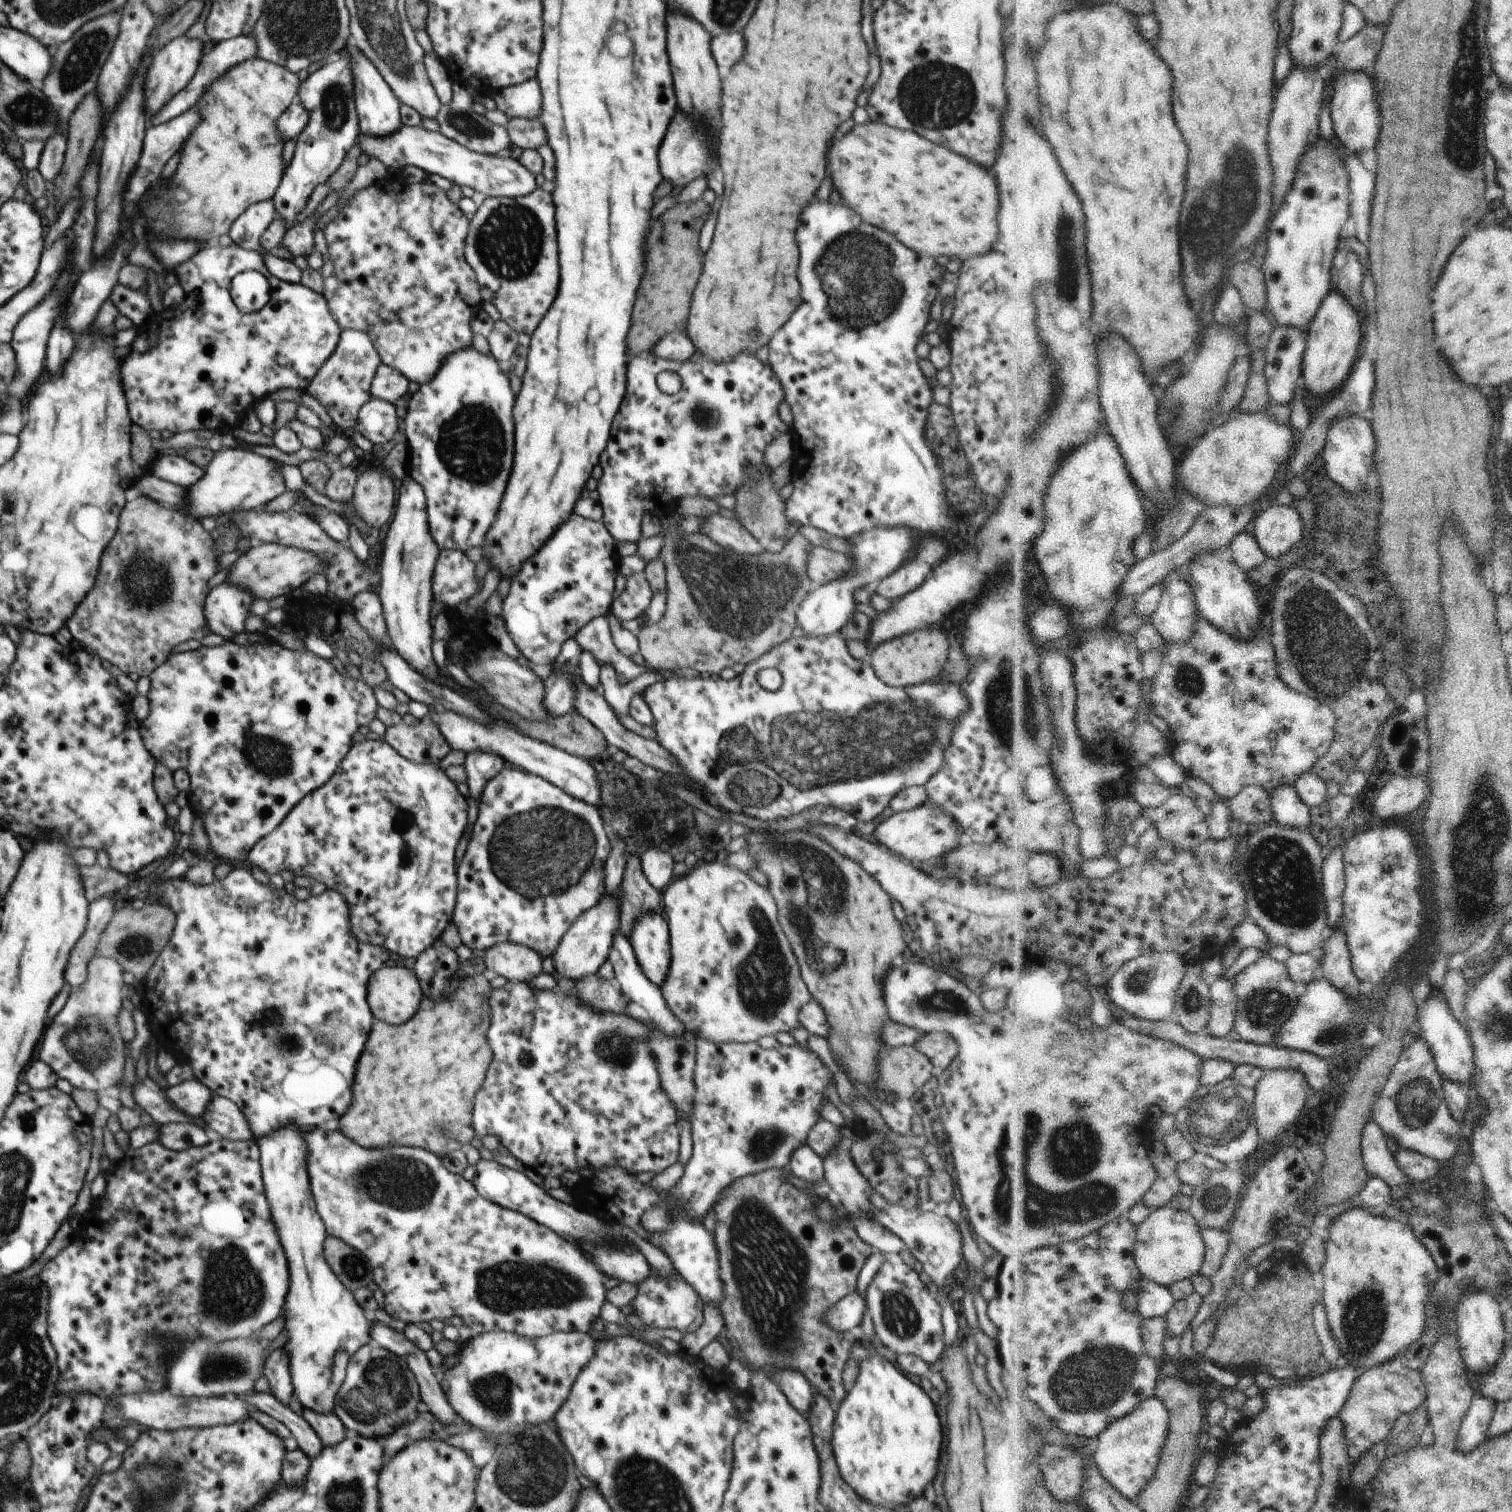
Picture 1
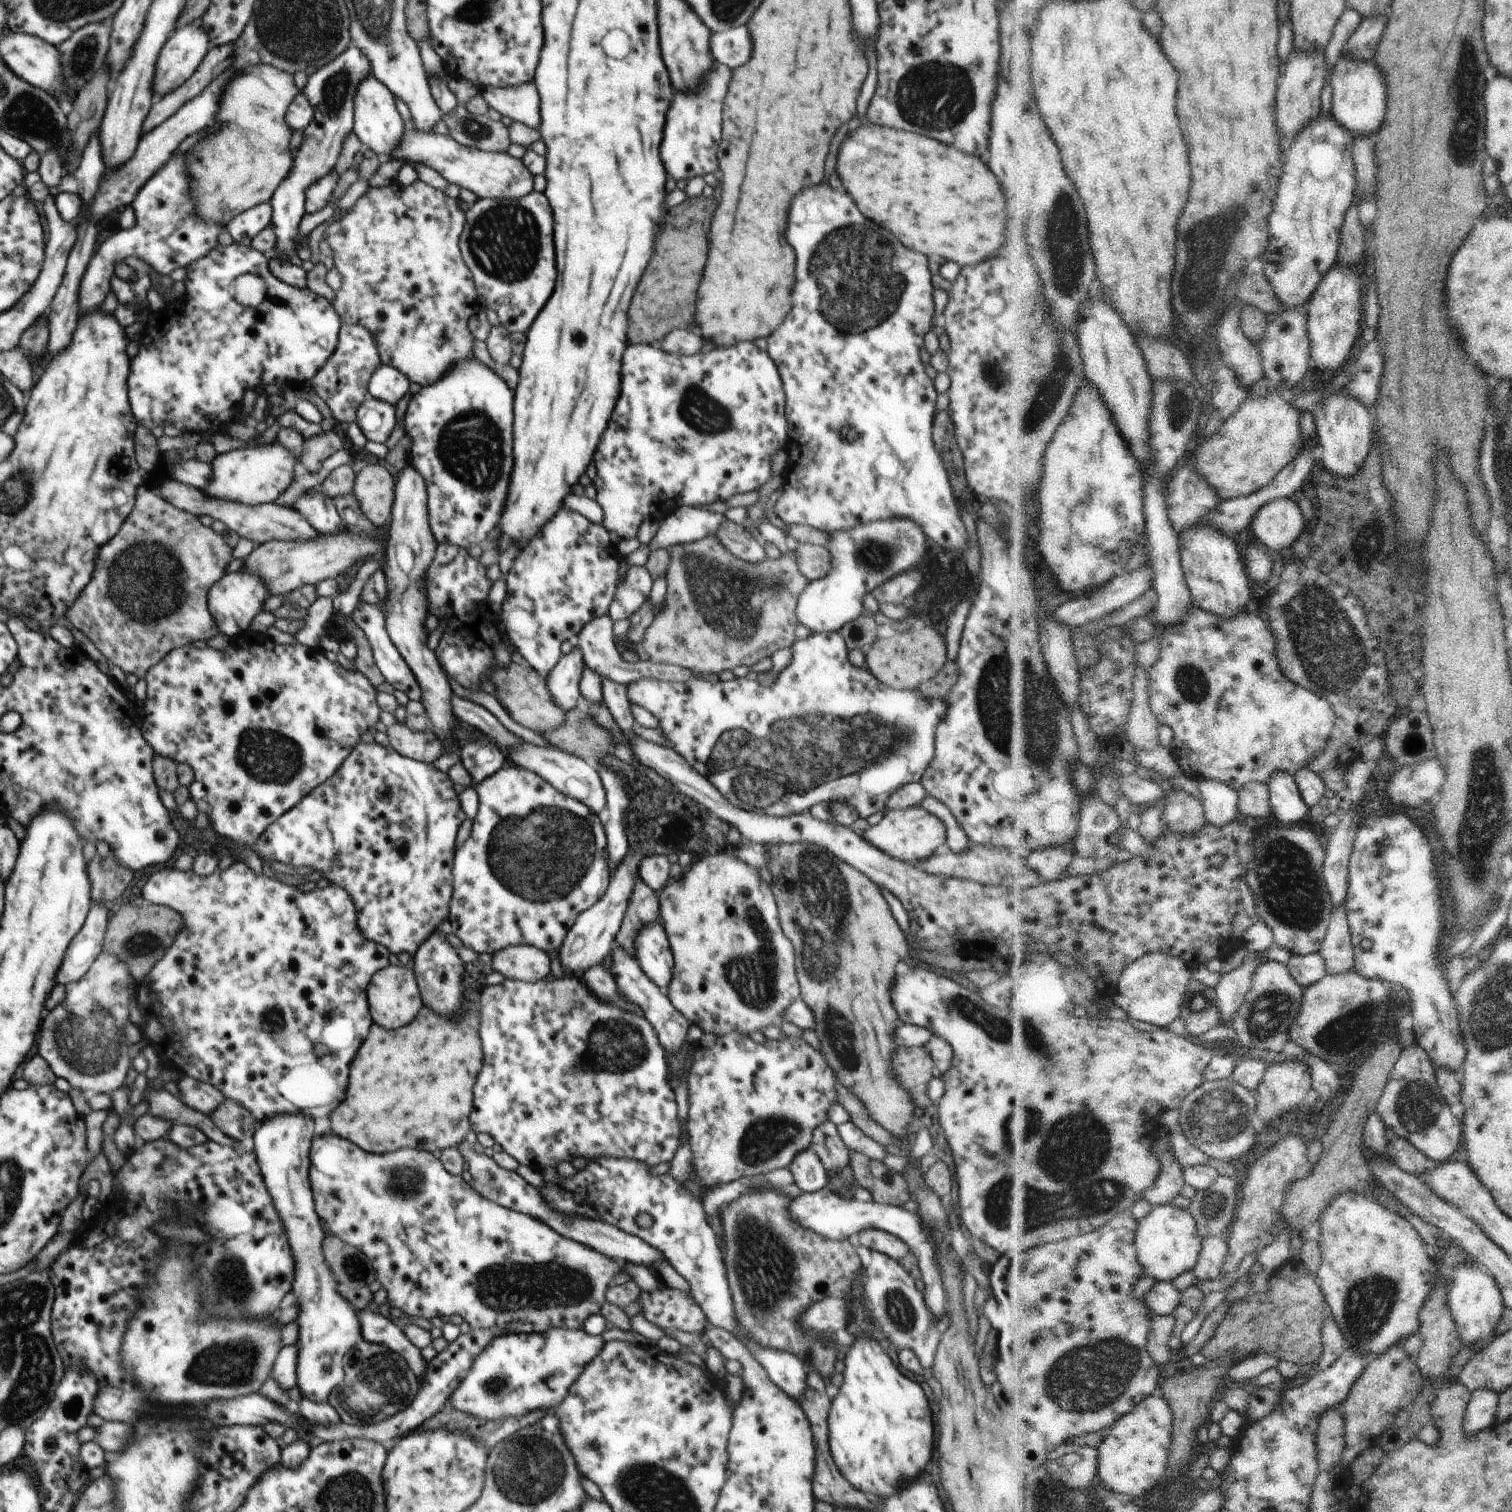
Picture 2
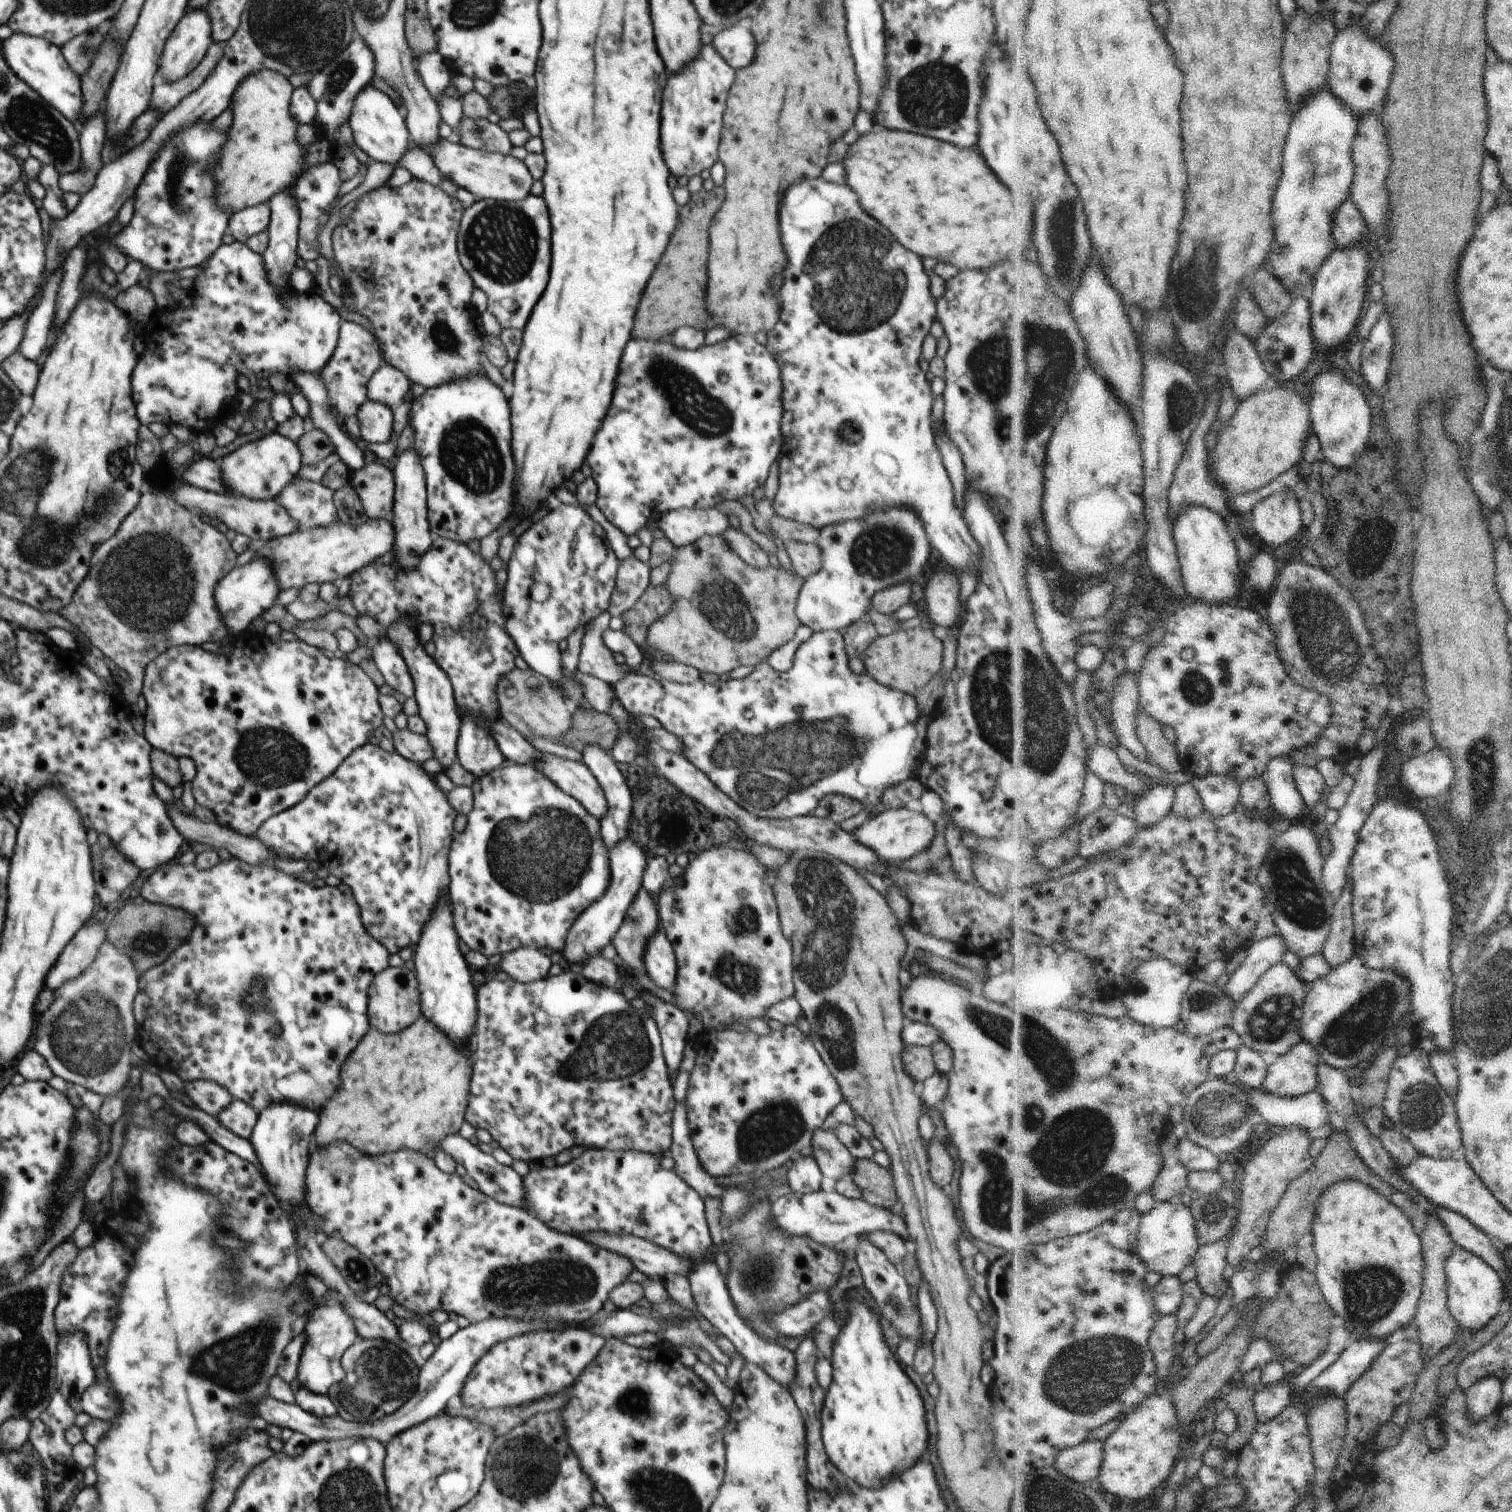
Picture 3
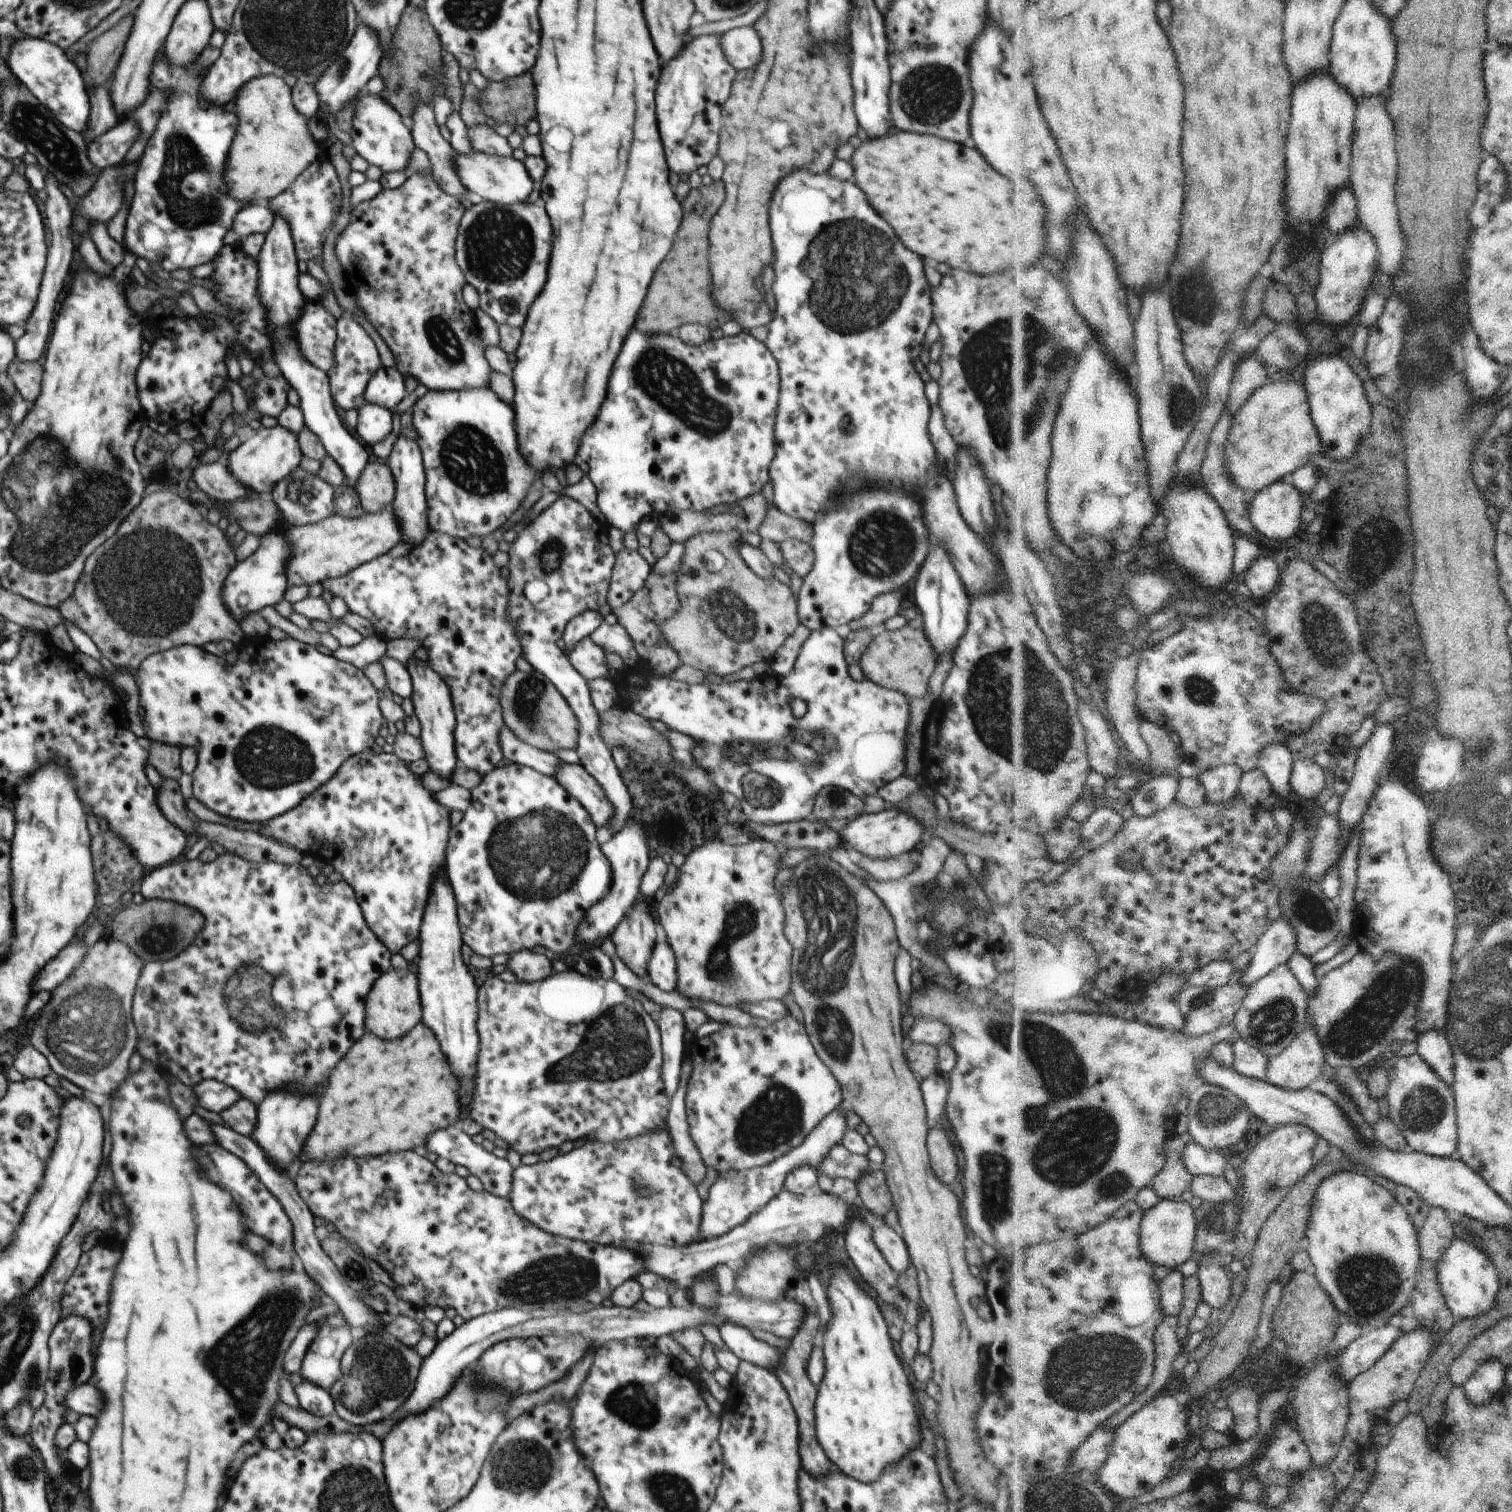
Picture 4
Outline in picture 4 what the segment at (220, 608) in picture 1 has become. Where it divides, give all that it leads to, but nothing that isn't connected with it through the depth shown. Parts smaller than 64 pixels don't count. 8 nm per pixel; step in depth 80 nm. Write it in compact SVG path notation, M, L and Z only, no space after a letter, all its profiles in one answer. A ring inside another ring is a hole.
M272 530L261 538L259 549L244 561L238 562L224 579L221 597L224 606L231 612L233 619L240 624L250 613L259 612L266 606L274 606L283 600L289 584L285 575L285 562L289 557L290 547L285 539L284 530Z

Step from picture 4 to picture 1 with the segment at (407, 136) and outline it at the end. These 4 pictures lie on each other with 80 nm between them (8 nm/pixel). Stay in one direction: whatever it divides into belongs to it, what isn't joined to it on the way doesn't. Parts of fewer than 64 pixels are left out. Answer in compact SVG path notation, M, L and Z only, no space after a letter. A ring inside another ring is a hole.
M346 44L340 55L351 59L351 69L354 79L354 96L357 117L359 118L359 132L364 135L383 137L395 133L402 122L400 121L400 101L392 92L390 85L378 72L376 65L354 44Z

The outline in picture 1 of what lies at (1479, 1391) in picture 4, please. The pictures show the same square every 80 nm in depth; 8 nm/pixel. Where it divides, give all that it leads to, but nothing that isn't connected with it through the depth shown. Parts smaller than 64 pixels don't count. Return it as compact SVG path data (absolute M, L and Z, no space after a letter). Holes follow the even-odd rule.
M1474 1394L1462 1429L1458 1432L1457 1448L1461 1453L1471 1453L1487 1439L1496 1405L1491 1397Z

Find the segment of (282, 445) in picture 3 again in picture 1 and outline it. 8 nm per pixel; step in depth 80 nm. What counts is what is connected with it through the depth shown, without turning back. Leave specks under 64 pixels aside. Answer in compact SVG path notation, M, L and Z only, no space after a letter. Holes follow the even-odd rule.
M223 447L221 450L212 453L210 464L204 469L204 474L197 484L193 484L186 489L187 495L181 504L180 512L200 522L201 518L206 518L206 516L221 520L222 517L226 517L231 513L264 508L265 504L287 491L284 479L279 473L280 465L282 464L252 451Z

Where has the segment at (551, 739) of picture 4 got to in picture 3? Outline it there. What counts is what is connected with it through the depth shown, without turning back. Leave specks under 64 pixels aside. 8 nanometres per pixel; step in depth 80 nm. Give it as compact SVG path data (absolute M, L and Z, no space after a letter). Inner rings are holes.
M514 667L507 674L499 678L497 687L497 699L499 704L499 718L508 723L512 728L515 728L524 736L525 739L530 740L531 736L542 736L552 741L559 742L560 736L564 734L572 724L572 706L565 700L561 692L550 682L545 676L532 671L530 668L523 671Z

